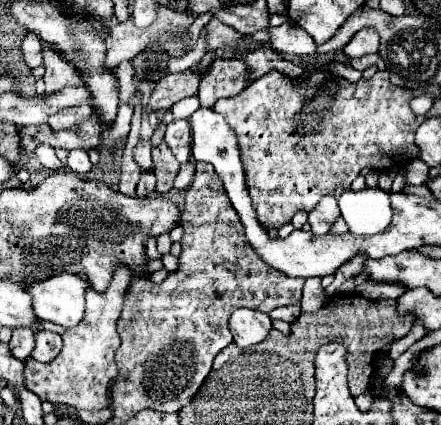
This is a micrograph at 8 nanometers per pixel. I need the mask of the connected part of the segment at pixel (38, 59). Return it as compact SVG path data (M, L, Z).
M26 33L24 41L22 41L22 53L24 53L24 61L30 67L42 65L42 45L40 45L40 39L34 33Z

